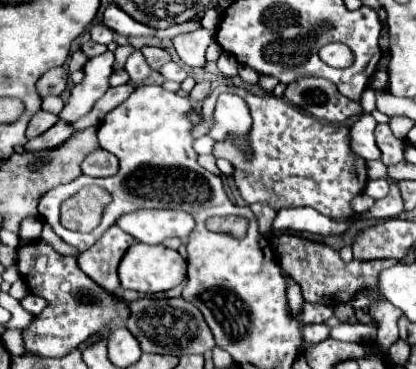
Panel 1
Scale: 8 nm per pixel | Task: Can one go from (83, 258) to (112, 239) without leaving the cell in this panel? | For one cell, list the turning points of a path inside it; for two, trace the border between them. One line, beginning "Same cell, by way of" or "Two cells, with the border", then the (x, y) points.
Same cell, by way of (97, 247)

